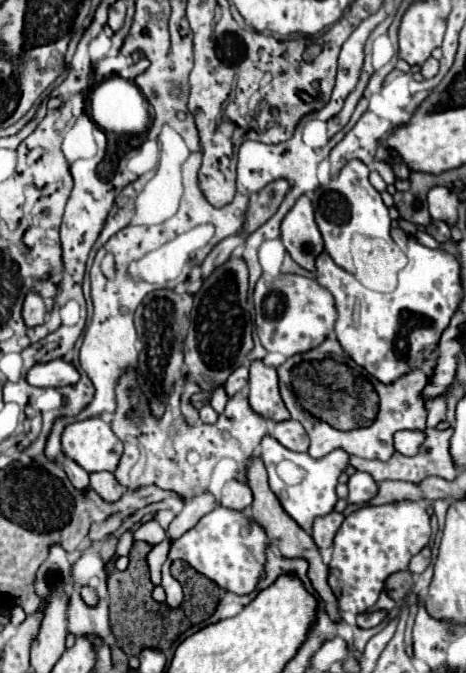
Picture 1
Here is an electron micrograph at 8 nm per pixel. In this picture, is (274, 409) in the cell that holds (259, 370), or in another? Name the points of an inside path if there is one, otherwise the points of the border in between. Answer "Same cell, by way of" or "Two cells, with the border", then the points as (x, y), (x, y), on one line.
Same cell, by way of (273, 409)

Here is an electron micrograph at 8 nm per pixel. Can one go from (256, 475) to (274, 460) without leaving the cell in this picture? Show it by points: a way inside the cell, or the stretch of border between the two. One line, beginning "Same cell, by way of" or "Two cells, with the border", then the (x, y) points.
Two cells, with the border (258, 454), (267, 470), (268, 482), (273, 493), (277, 495), (277, 499), (281, 502), (283, 509), (289, 513), (291, 518)

